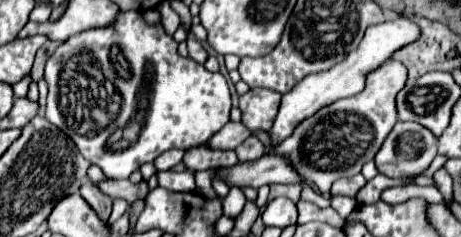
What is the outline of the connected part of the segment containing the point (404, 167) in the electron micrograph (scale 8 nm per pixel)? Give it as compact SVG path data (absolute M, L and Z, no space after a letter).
M397 122L377 152L375 164L379 174L407 178L421 174L433 162L435 154L437 140L427 128L415 122Z

